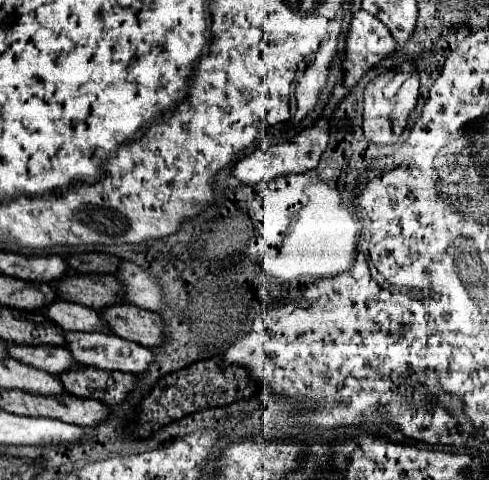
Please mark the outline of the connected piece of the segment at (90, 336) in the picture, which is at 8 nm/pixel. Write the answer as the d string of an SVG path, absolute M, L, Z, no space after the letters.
M65 332L65 348L71 352L73 360L77 360L81 366L95 366L101 370L119 370L119 372L139 374L149 366L149 362L153 362L153 354L149 348L107 332L101 332L101 334L99 332Z

